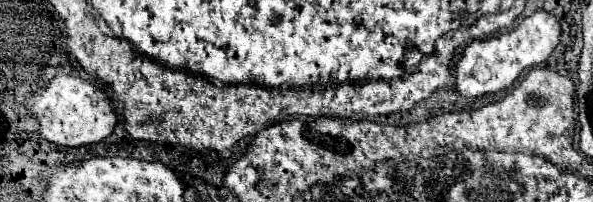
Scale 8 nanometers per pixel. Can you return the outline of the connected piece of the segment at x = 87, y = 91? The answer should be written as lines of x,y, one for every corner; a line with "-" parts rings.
58,75
50,83
50,87
42,89
40,93
26,99
26,109
30,115
38,119
42,125
42,137
66,147
80,147
80,145
92,145
108,137
118,119
114,115
114,109
100,89
96,89
92,83
70,77
70,75

